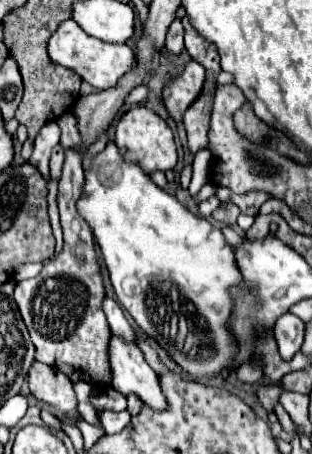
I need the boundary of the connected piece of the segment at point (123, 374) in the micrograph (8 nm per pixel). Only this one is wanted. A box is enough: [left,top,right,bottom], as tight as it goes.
[110,338,168,412]

